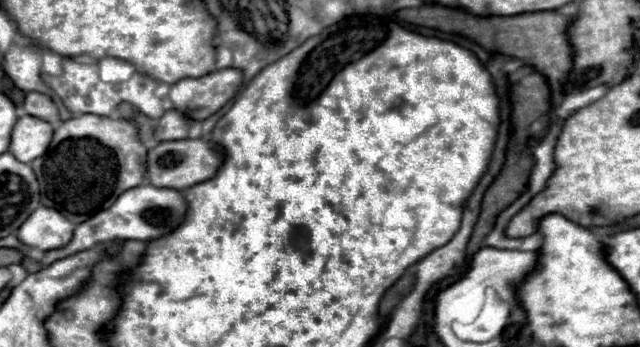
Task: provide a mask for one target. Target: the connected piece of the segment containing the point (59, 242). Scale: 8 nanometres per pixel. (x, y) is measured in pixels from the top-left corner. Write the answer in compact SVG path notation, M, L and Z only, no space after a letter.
M40 206L28 216L16 236L22 244L48 252L54 248L64 248L72 240L72 232L74 224L68 222L58 210Z

